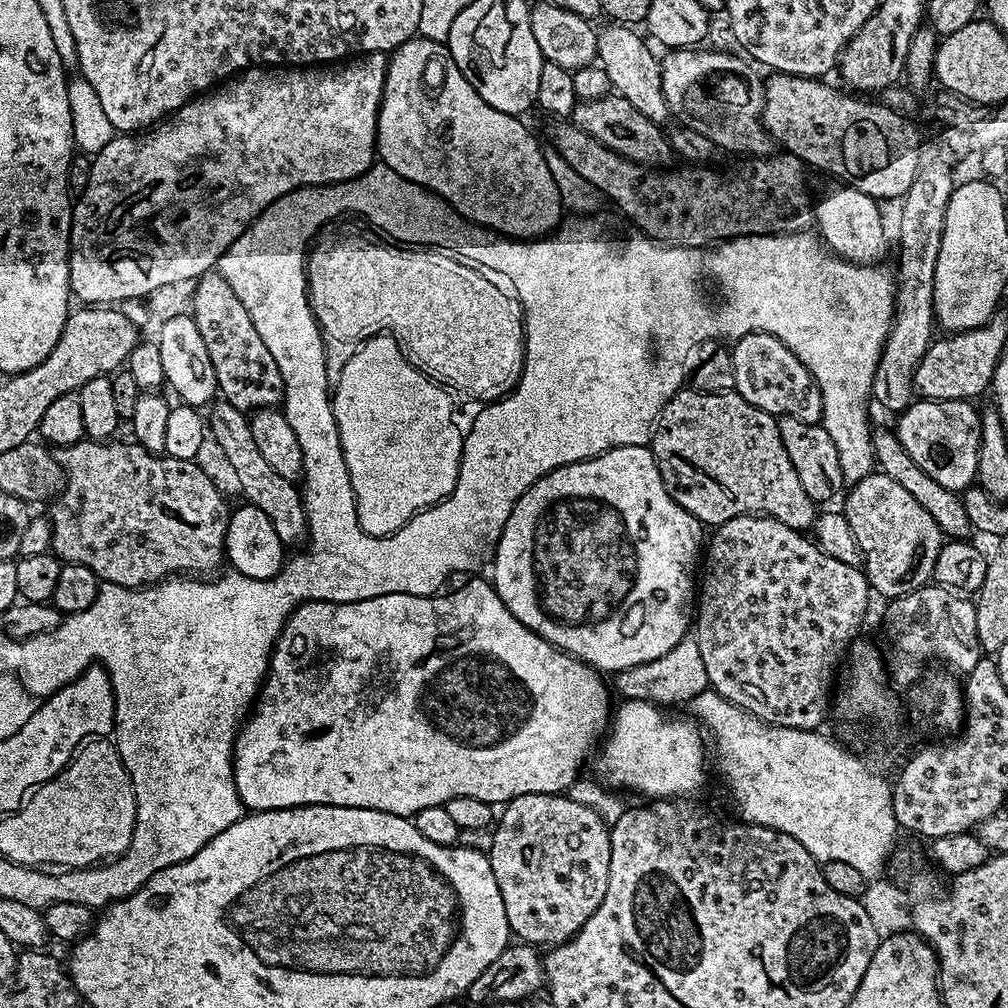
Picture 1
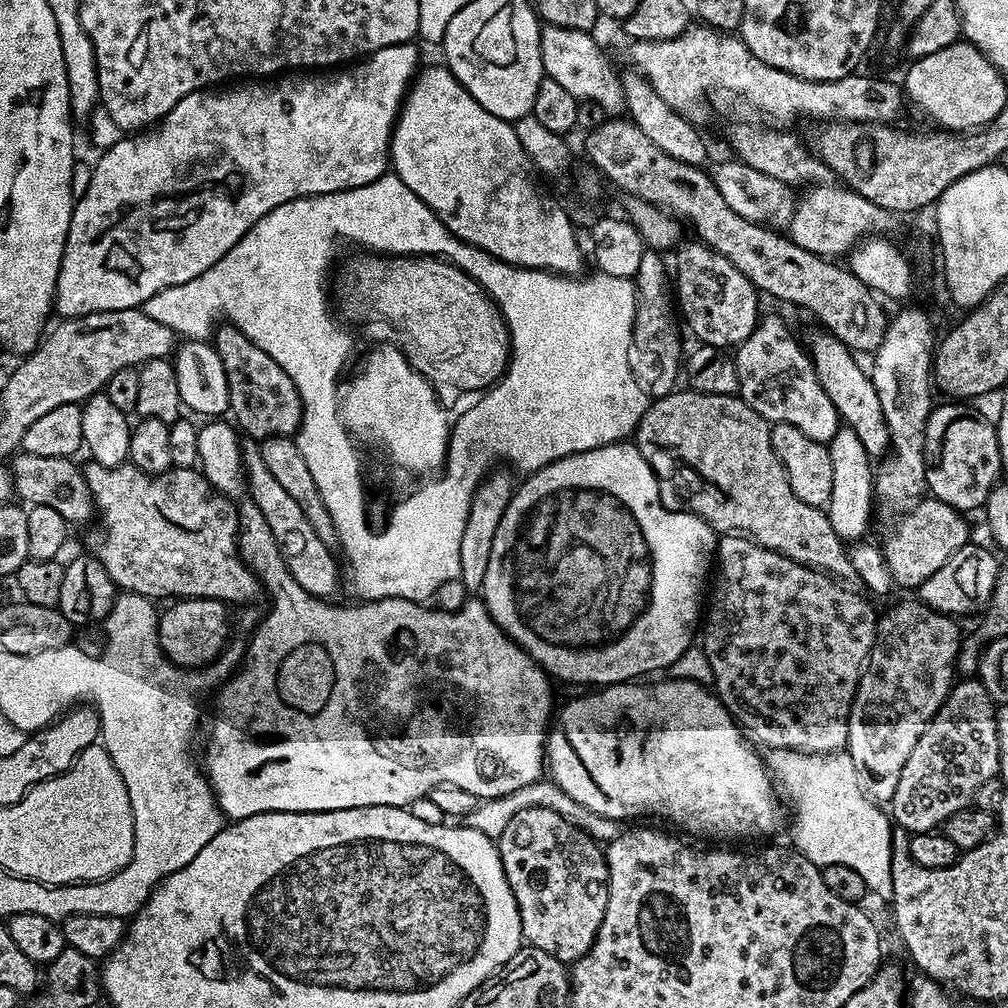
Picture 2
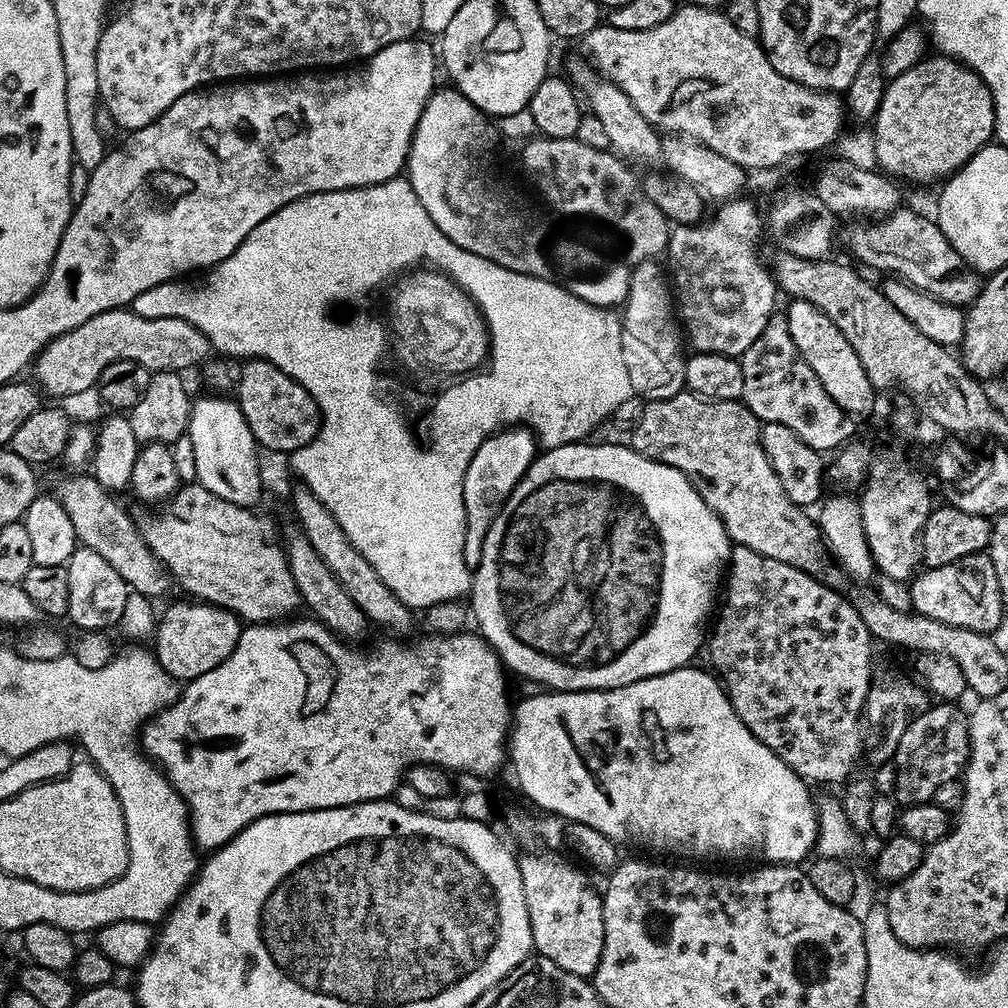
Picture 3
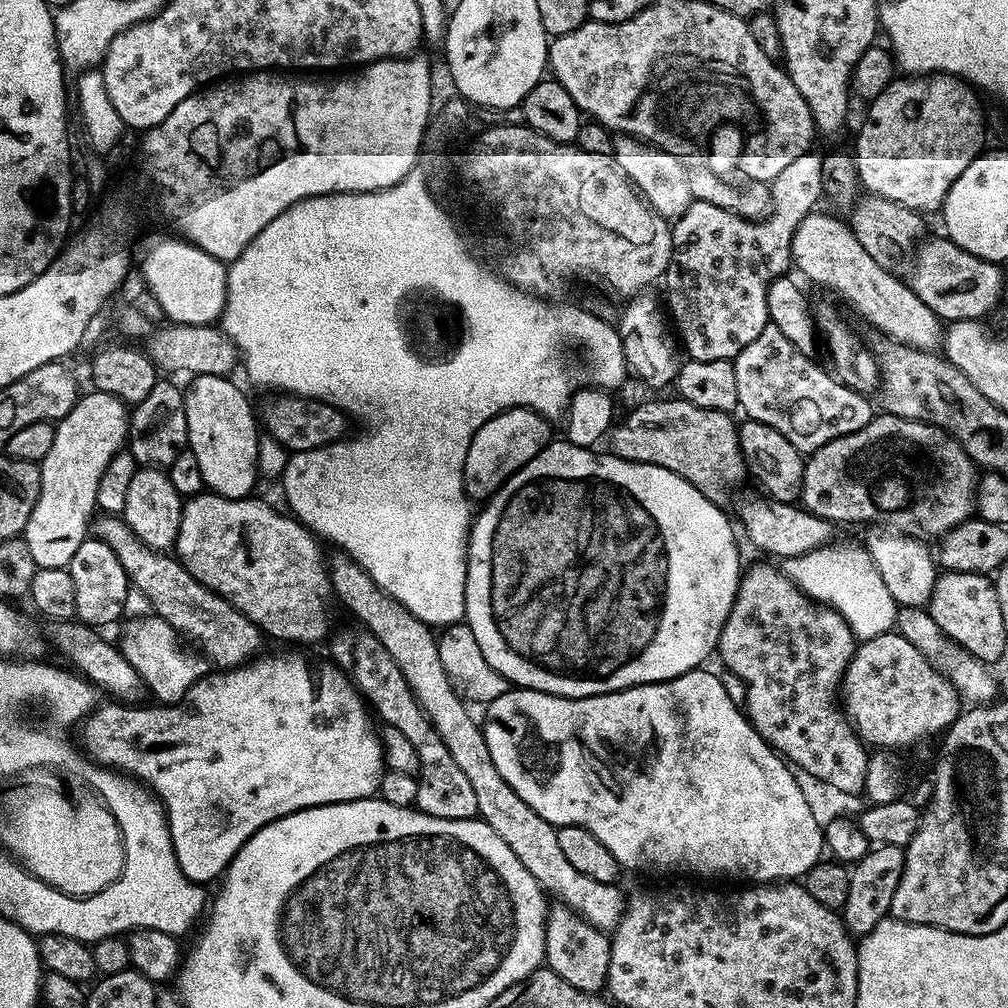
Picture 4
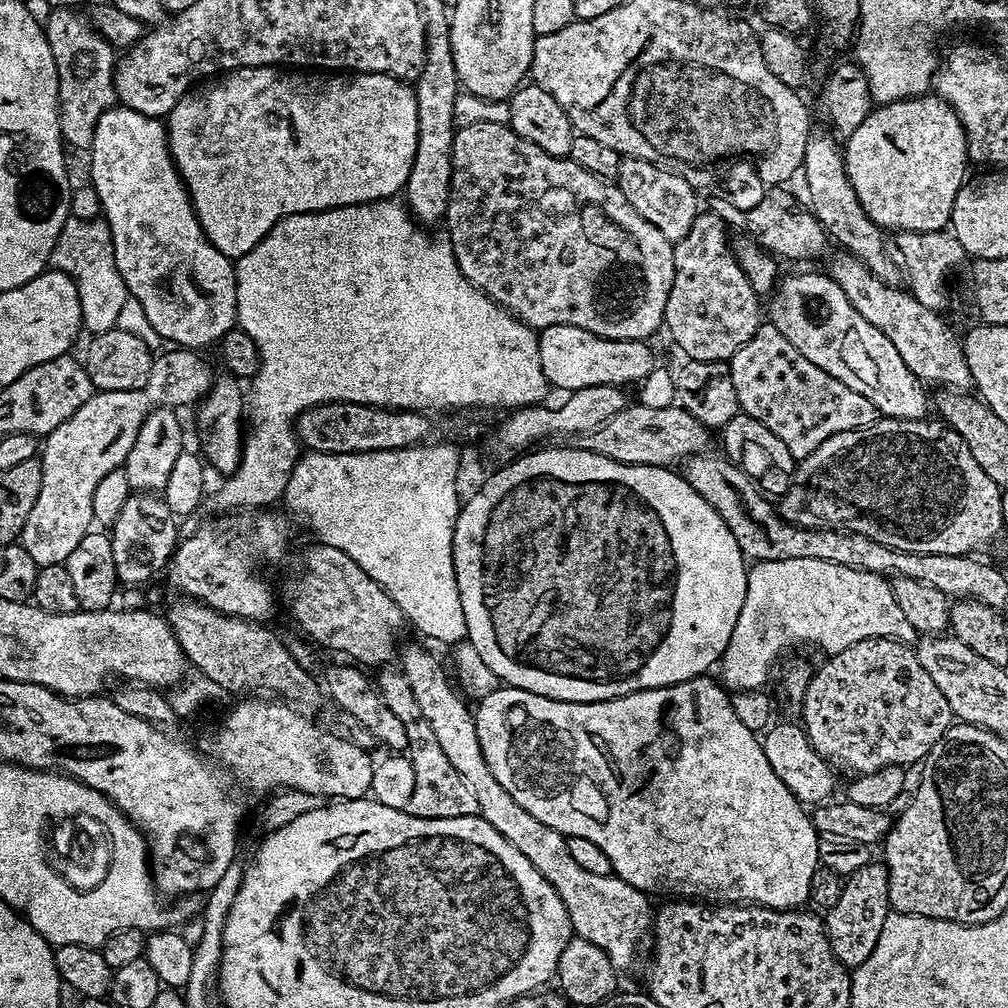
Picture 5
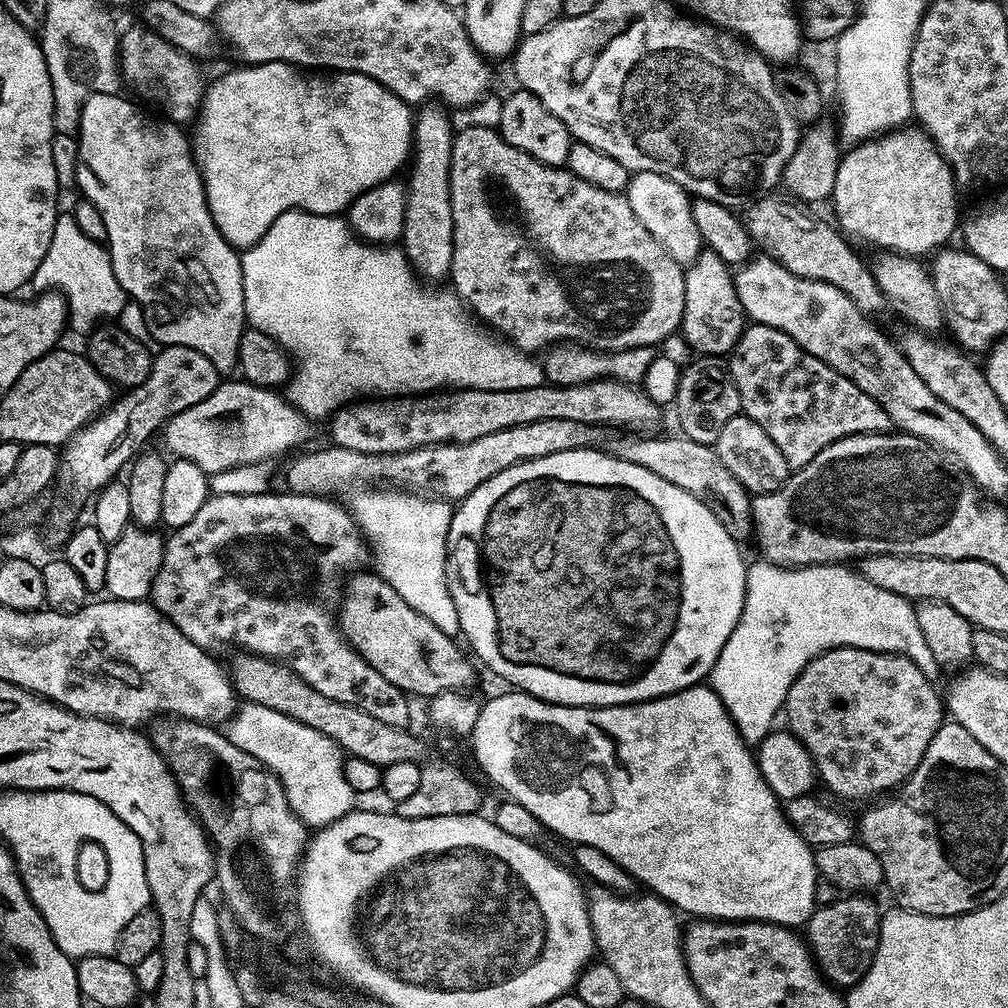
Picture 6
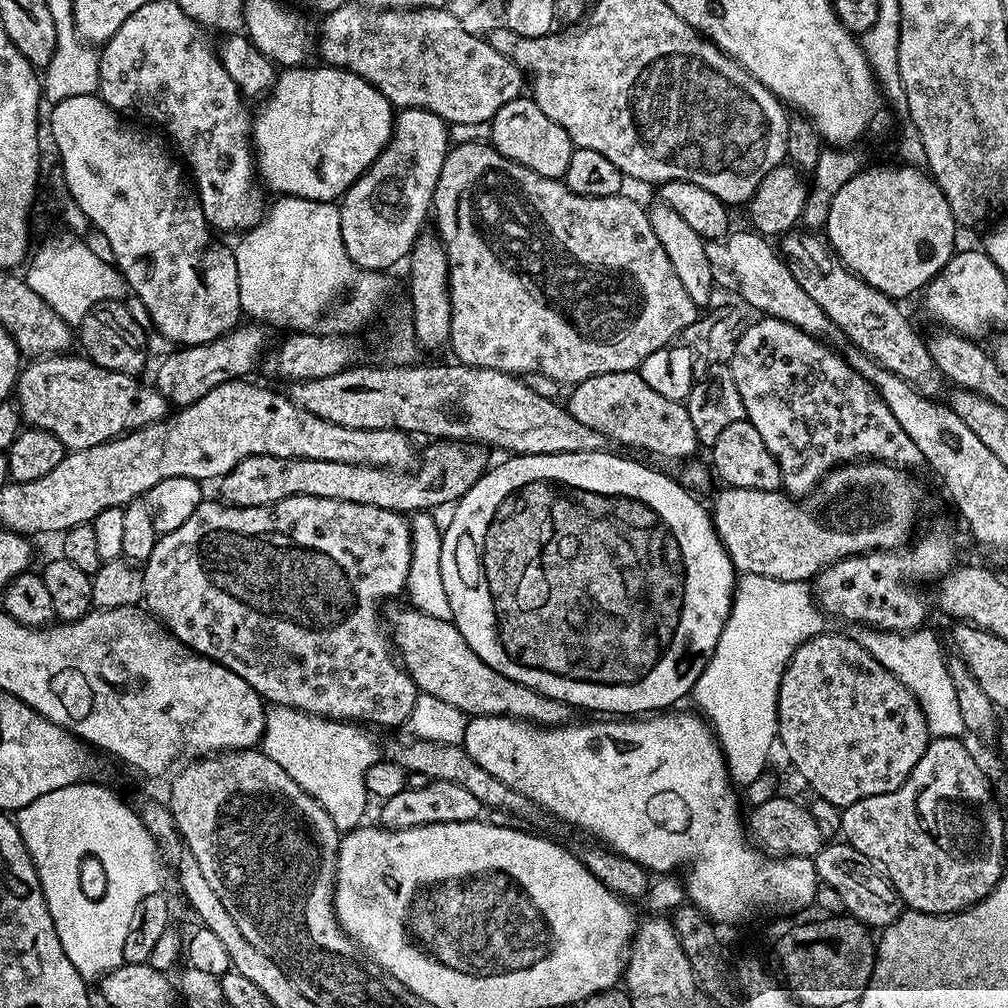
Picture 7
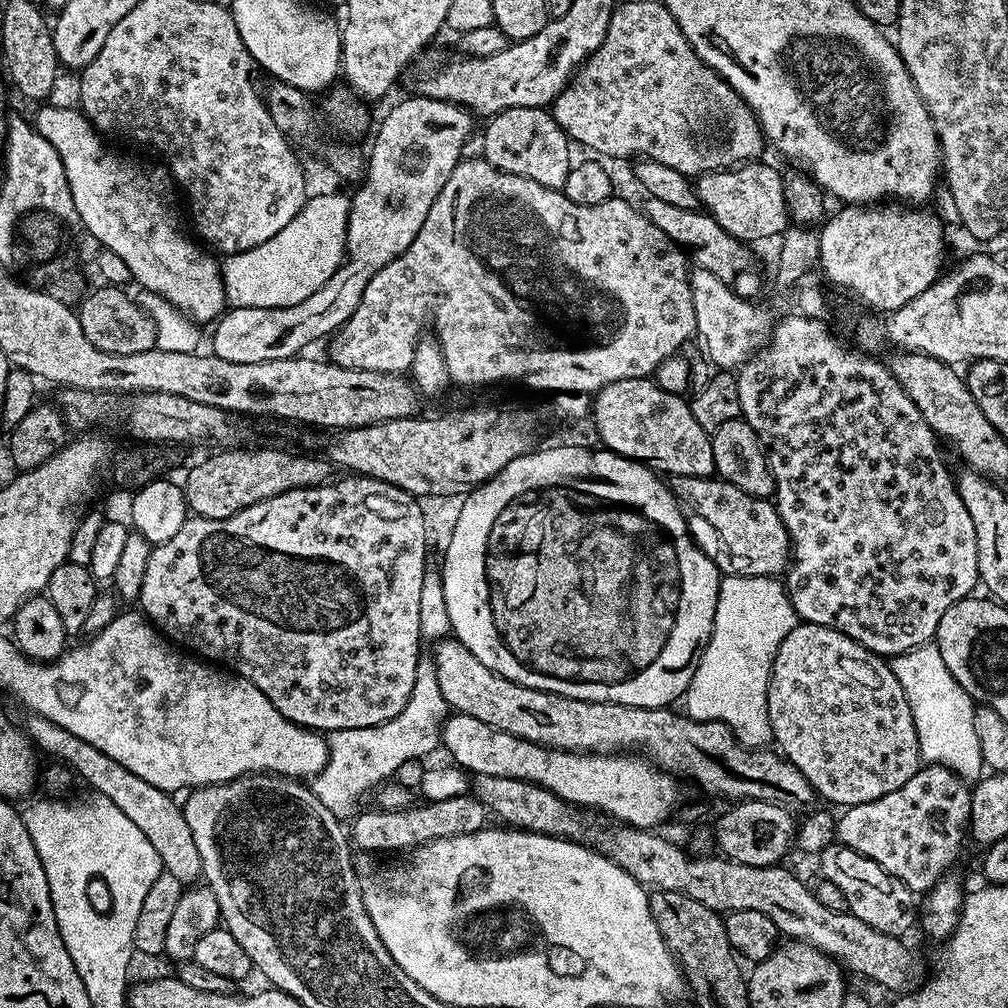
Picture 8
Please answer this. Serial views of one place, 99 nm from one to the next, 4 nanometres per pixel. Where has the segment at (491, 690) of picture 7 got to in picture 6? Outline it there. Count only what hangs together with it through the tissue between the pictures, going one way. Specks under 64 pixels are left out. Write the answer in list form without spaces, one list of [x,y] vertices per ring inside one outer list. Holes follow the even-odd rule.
[[[357,571],[351,577],[353,580],[347,581],[346,591],[339,601],[339,604],[341,603],[340,612],[338,611],[340,632],[350,647],[367,664],[374,666],[374,670],[378,670],[378,674],[382,674],[382,678],[386,678],[386,682],[394,682],[394,686],[401,688],[409,697],[431,698],[442,695],[444,692],[470,689],[468,687],[476,680],[476,672],[472,669],[473,661],[471,659],[468,661],[464,657],[465,649],[463,647],[460,649],[455,644],[457,641],[453,637],[442,634],[442,630],[438,630],[438,626],[434,626],[434,622],[430,622],[430,618],[418,614],[418,610],[414,610],[414,606],[410,606],[410,602],[406,602],[406,598],[402,598],[402,594],[398,594],[398,590],[394,590],[391,582],[383,580],[379,574],[364,571]]]

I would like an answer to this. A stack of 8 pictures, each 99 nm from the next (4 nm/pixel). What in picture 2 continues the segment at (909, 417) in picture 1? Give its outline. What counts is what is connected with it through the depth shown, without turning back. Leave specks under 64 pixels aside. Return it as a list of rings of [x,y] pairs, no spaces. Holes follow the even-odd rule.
[[[948,402],[933,407],[926,422],[924,431],[924,465],[928,467],[928,478],[926,488],[935,499],[946,502],[951,508],[965,514],[971,513],[971,508],[983,509],[984,503],[988,501],[990,490],[998,483],[1002,463],[1000,461],[1000,443],[996,437],[997,425],[987,424],[980,416],[964,416],[964,412],[959,408],[961,405],[956,402]]]

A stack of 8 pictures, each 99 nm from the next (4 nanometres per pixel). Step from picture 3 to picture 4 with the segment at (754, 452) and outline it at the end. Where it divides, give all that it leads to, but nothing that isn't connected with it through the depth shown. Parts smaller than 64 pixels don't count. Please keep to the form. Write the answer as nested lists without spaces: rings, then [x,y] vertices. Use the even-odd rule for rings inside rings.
[[[673,398],[673,400],[648,400],[645,404],[640,404],[624,421],[617,423],[615,427],[611,429],[610,439],[612,438],[612,448],[610,448],[611,455],[621,456],[623,460],[633,460],[639,464],[653,464],[654,466],[662,466],[666,470],[670,470],[674,474],[678,474],[682,478],[686,478],[686,482],[690,482],[694,485],[699,492],[708,500],[714,501],[715,504],[721,506],[727,505],[728,495],[731,494],[732,488],[736,488],[743,482],[744,476],[746,480],[746,463],[744,461],[744,455],[740,449],[740,430],[737,421],[732,421],[733,417],[726,412],[719,412],[718,410],[706,410],[702,406],[694,406],[690,402],[679,398]]]

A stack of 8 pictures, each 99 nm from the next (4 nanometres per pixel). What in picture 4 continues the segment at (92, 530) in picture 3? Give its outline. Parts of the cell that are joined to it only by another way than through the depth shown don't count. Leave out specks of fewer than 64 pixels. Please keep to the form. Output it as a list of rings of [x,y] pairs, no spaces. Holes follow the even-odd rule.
[[[101,515],[95,521],[94,536],[97,540],[104,540],[106,546],[114,550],[118,562],[122,562],[122,566],[128,572],[129,585],[135,591],[137,588],[148,599],[151,606],[149,609],[171,624],[177,633],[192,638],[201,648],[198,648],[199,651],[217,669],[239,668],[261,651],[262,633],[258,625],[250,622],[246,614],[230,606],[230,602],[226,602],[216,592],[202,586],[175,555],[147,548],[119,515]]]

